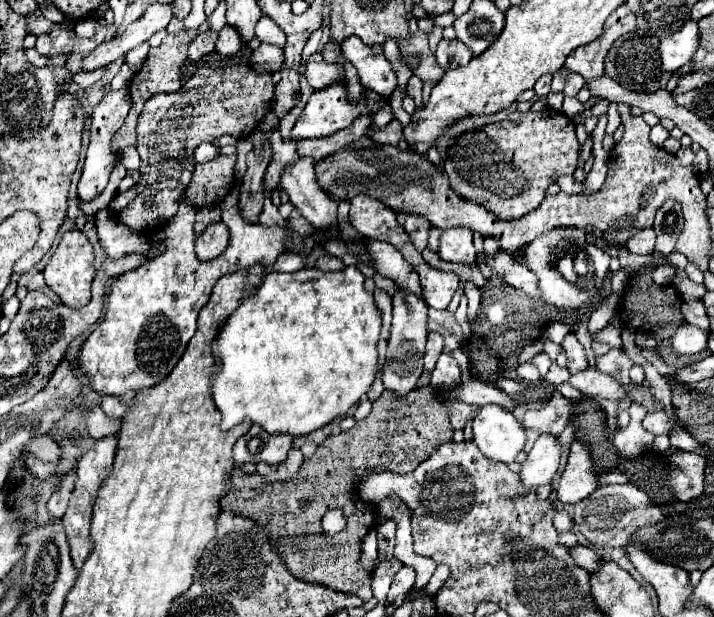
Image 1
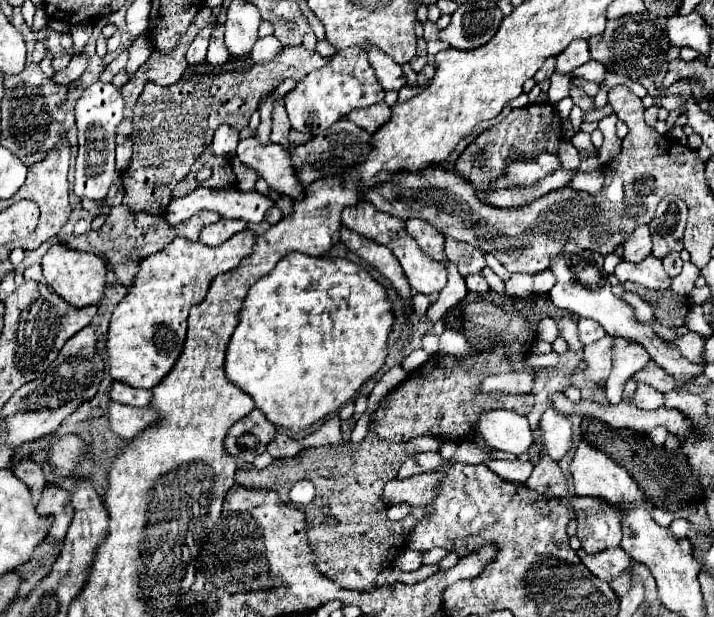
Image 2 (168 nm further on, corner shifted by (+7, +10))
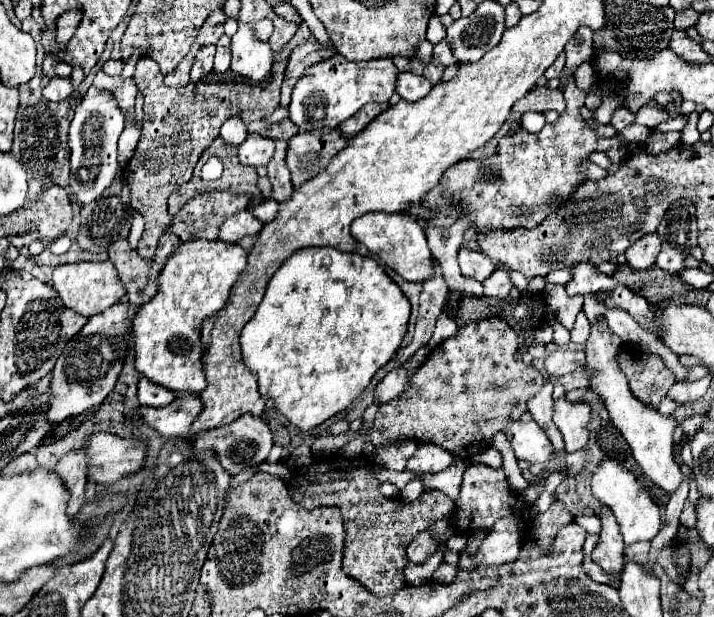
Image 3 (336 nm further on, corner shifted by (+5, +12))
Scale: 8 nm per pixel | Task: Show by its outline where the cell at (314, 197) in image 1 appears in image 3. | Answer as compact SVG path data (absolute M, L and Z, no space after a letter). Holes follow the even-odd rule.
M249 134L247 140L239 146L239 162L249 166L265 166L273 158L275 140Z

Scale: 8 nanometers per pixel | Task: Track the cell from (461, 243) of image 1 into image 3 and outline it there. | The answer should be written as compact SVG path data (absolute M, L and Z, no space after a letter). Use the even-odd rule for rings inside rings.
M459 250L459 264L461 272L467 278L475 278L479 282L485 282L493 272L495 272L495 262L485 256L483 252L473 252L473 250Z

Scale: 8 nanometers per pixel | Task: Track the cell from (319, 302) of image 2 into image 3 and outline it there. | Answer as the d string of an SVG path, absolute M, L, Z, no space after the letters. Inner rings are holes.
M303 248L275 272L255 316L245 324L241 332L243 360L257 372L259 392L273 402L273 410L309 432L347 410L375 372L395 356L407 332L409 314L409 300L377 260L335 248Z

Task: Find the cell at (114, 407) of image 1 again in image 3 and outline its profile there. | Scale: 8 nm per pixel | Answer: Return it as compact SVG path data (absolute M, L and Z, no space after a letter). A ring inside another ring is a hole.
M147 378L139 380L139 402L143 406L155 406L155 408L157 406L167 406L175 398L177 398L175 392L171 392L171 390L163 388L163 386L147 380Z

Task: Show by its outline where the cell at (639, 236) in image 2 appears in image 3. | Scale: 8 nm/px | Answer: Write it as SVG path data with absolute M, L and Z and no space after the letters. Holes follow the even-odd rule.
M647 234L643 238L639 238L635 244L631 244L631 248L627 248L625 258L627 264L631 264L637 270L647 270L655 264L655 256L659 254L661 248L661 240L657 234Z

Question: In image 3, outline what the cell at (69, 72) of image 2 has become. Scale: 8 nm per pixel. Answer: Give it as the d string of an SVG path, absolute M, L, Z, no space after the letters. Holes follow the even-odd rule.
M51 78L49 84L43 88L43 98L51 102L61 102L69 98L71 92L73 92L71 78Z

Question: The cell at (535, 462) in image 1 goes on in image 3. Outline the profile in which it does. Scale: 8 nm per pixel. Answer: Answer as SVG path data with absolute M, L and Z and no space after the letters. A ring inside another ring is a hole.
M565 396L555 400L553 422L565 438L565 450L575 452L585 448L589 440L591 406L587 402L569 402Z

